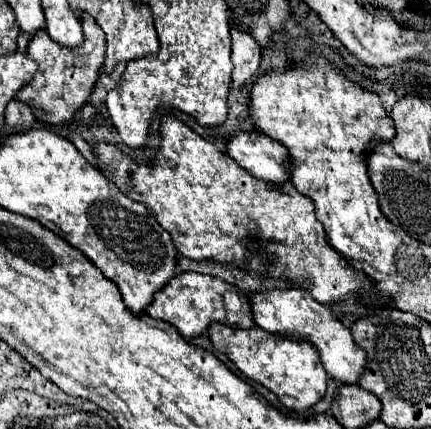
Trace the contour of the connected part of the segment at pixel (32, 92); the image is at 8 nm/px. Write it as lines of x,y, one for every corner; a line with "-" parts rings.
80,16
80,20
84,26
84,42
76,48
64,48
56,44
44,30
36,32
36,36
32,36
28,44
28,56
32,56
32,60
38,64
38,70
34,78
24,88
20,88
16,98
20,102
26,102
32,108
36,120
42,124
60,126
70,122
76,110
88,102
92,86
104,64
104,54
106,54
104,32
100,32
92,16

